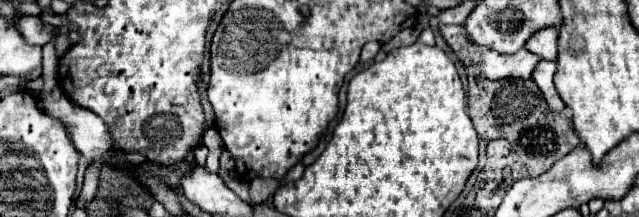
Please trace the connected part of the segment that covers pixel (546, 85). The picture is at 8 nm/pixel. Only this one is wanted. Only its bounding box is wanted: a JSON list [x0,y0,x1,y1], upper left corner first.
[531,61,565,111]

